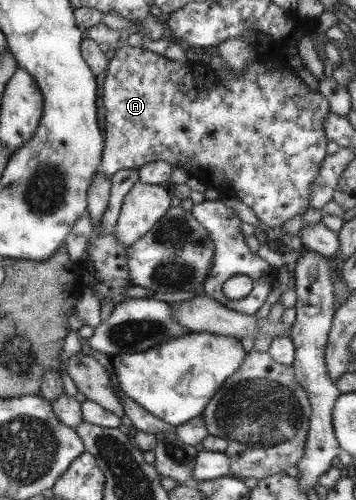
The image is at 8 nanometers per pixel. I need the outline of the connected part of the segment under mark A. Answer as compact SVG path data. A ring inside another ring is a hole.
M121 44L121 48L111 53L109 69L103 85L103 102L106 109L106 129L103 157L99 171L108 176L113 176L121 170L140 170L150 161L168 161L175 167L184 169L189 177L198 179L205 184L209 192L223 197L225 200L238 197L246 203L260 219L262 227L269 233L275 234L287 219L300 215L309 209L311 203L312 184L315 183L321 164L325 159L325 145L328 138L325 135L324 119L330 112L328 101L318 91L311 91L289 68L276 67L273 59L257 54L253 61L241 73L234 74L232 69L223 61L220 69L213 69L213 65L203 64L200 61L190 63L174 61L153 52L153 49L134 48L133 45Z

